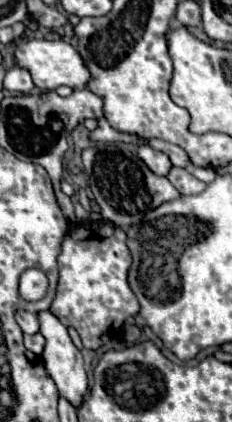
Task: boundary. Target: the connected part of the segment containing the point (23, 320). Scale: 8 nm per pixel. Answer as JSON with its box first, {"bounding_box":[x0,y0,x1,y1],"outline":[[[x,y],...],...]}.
{"bounding_box":[16,310,40,334],"outline":[[[18,310],[16,312],[16,322],[18,326],[22,328],[24,334],[36,334],[40,330],[40,324],[38,324],[38,316],[32,314],[32,312],[26,312],[26,310]]]}

